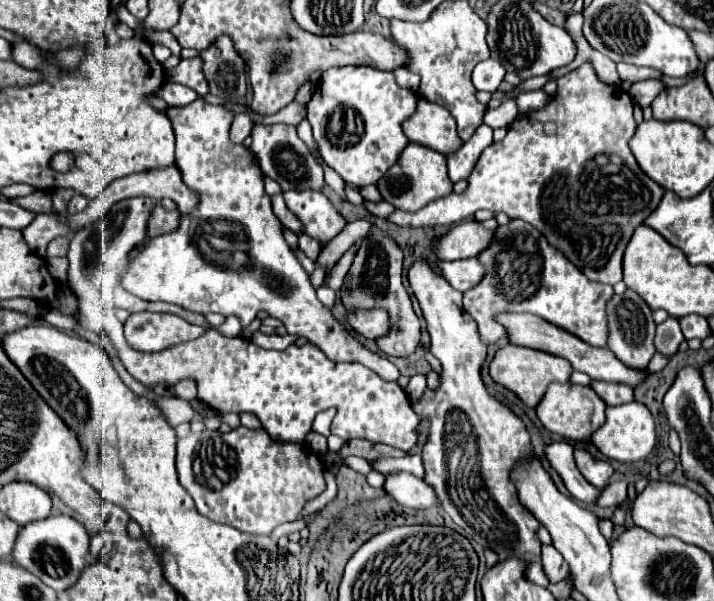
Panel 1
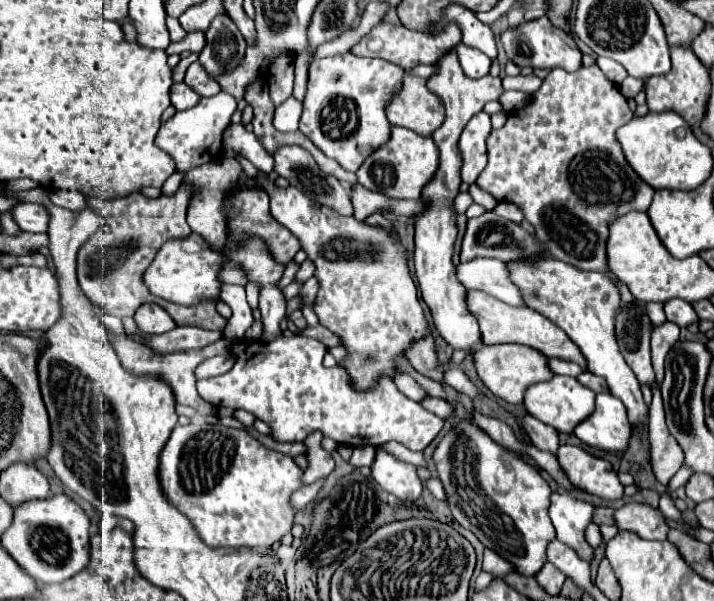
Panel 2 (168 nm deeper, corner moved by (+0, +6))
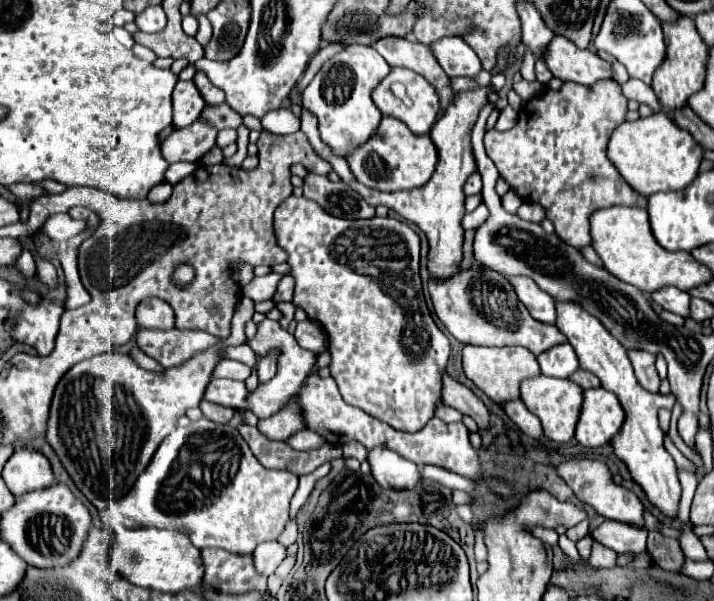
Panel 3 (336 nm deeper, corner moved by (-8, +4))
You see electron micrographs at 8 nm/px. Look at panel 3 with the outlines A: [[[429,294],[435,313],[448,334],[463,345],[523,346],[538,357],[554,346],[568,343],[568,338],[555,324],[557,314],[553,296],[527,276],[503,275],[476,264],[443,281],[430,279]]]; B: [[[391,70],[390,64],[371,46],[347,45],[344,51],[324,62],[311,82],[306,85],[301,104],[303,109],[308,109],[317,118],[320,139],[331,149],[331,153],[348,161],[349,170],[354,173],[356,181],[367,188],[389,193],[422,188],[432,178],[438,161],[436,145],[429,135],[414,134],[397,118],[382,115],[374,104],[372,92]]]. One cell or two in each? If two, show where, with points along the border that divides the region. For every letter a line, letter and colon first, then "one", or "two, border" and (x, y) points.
A: two, border (503, 275), (513, 287), (517, 299), (531, 315), (540, 321), (554, 324)
B: two, border (383, 115), (373, 135), (352, 152), (347, 159)

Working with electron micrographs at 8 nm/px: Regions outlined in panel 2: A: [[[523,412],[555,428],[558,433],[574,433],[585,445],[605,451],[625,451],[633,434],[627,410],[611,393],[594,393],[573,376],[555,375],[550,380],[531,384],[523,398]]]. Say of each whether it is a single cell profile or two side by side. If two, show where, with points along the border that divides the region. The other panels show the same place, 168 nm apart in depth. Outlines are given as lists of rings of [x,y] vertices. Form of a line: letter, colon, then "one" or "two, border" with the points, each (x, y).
A: two, border (596, 393), (592, 410), (573, 432)

